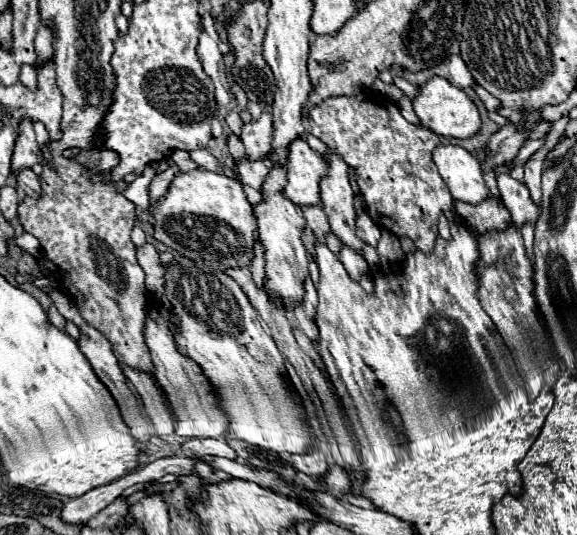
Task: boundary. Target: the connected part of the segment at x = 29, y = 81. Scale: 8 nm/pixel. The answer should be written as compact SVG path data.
M21 66L19 80L21 80L27 88L35 90L35 88L37 88L37 74L35 74L35 68L33 68L33 66Z

